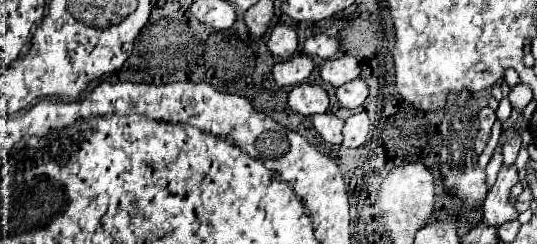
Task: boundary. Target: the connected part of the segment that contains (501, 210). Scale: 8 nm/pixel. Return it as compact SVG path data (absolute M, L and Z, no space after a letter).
M501 166L497 182L493 184L493 188L487 192L487 198L483 202L483 220L489 226L499 228L501 224L509 222L509 220L517 220L517 210L513 208L513 204L509 202L511 196L511 186L517 184L517 168L513 166Z

